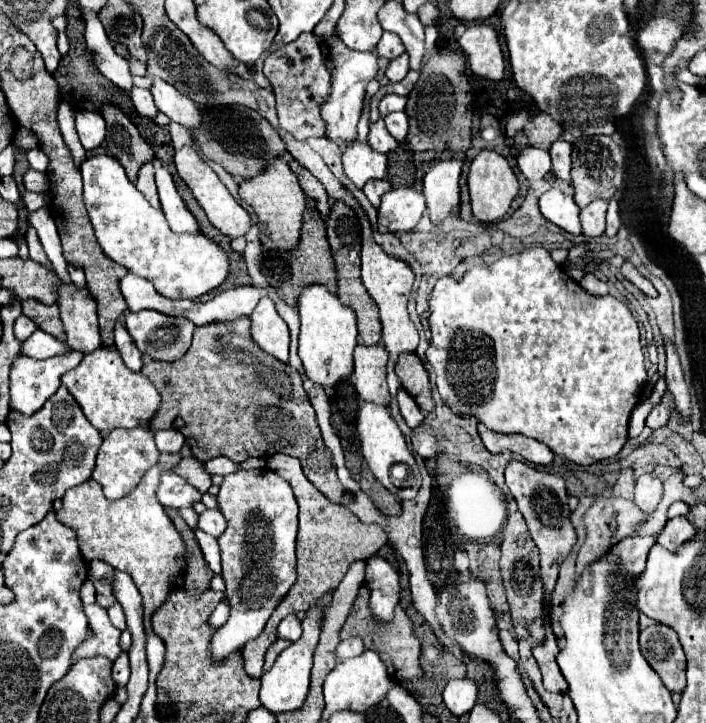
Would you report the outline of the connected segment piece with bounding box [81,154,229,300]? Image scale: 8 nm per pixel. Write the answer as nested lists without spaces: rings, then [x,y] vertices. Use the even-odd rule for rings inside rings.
[[[97,154],[87,158],[81,164],[83,174],[83,200],[91,218],[91,224],[95,228],[95,236],[103,248],[103,252],[115,260],[117,264],[125,266],[127,270],[133,270],[135,274],[151,280],[155,288],[167,296],[167,298],[199,298],[213,288],[221,286],[229,274],[229,256],[227,252],[211,238],[203,234],[177,234],[169,228],[165,216],[161,210],[155,210],[145,196],[135,188],[135,184],[129,182],[125,168],[109,154]]]

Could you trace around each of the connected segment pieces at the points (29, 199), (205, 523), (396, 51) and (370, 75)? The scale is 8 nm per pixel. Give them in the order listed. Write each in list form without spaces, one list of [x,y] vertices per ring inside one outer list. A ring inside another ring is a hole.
[[[27,192],[23,196],[23,200],[25,200],[25,206],[29,212],[35,212],[35,210],[45,206],[45,194],[43,192]]]
[[[205,510],[199,516],[199,528],[203,532],[219,538],[225,532],[225,528],[227,528],[227,520],[225,520],[225,516],[219,510]]]
[[[383,32],[379,44],[377,44],[377,50],[379,50],[379,56],[381,58],[387,58],[387,60],[393,60],[397,56],[401,56],[405,52],[405,46],[401,44],[401,38],[397,38],[395,34],[391,32]]]
[[[329,38],[323,40],[321,50],[327,60],[327,68],[331,72],[331,86],[333,92],[329,100],[323,104],[323,116],[327,122],[327,138],[337,142],[339,146],[349,146],[353,140],[357,140],[357,122],[361,118],[361,108],[363,108],[363,98],[365,98],[365,86],[369,80],[375,78],[379,66],[377,66],[377,56],[371,52],[355,52],[349,50],[339,38]]]

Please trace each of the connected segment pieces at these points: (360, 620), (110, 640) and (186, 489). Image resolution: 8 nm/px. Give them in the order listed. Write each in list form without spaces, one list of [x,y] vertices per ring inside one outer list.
[[[363,584],[359,588],[357,600],[355,600],[355,604],[351,608],[351,614],[349,614],[347,622],[345,622],[345,626],[341,628],[341,640],[349,638],[349,636],[359,636],[363,640],[363,644],[365,644],[367,650],[377,650],[377,654],[385,662],[389,674],[391,674],[391,668],[395,668],[395,680],[397,682],[419,678],[421,676],[421,666],[419,666],[421,644],[419,644],[417,636],[413,634],[413,624],[411,624],[409,616],[403,612],[401,606],[397,606],[395,608],[395,618],[389,624],[381,624],[381,622],[373,620],[367,602],[369,602],[369,588]]]
[[[89,604],[85,606],[85,614],[89,620],[89,628],[93,630],[93,638],[83,642],[73,658],[89,658],[89,656],[105,656],[109,660],[115,660],[121,654],[119,648],[119,636],[121,632],[111,624],[107,610],[101,608],[99,604]]]
[[[165,454],[159,456],[161,464],[161,484],[157,488],[157,500],[165,508],[189,508],[201,500],[201,492],[183,480],[179,474],[165,470]]]

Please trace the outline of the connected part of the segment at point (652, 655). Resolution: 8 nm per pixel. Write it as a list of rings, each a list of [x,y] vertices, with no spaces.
[[[653,624],[641,630],[641,652],[651,668],[661,676],[663,684],[671,692],[683,692],[685,682],[685,654],[681,642],[669,626]]]

